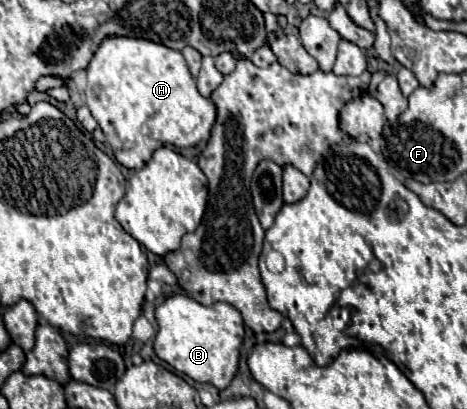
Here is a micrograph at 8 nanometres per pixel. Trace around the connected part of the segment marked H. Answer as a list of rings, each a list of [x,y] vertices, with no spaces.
[[[105,38],[97,48],[89,68],[87,68],[87,106],[97,120],[99,128],[105,132],[109,146],[113,148],[115,160],[129,170],[141,170],[153,156],[157,148],[175,146],[177,150],[195,148],[209,142],[211,128],[217,120],[217,108],[211,98],[197,92],[195,80],[185,64],[179,50],[171,50],[163,44],[137,38]]]

